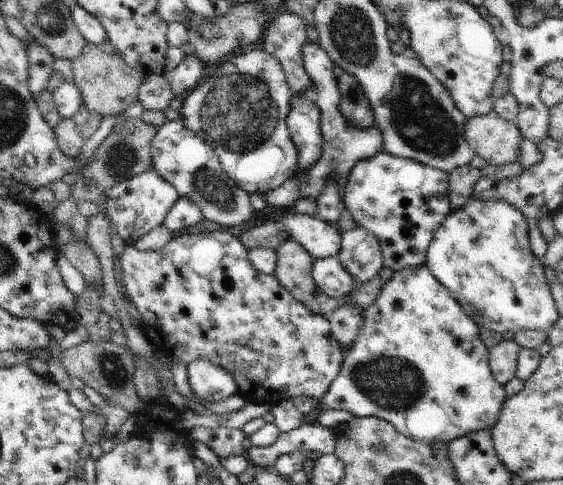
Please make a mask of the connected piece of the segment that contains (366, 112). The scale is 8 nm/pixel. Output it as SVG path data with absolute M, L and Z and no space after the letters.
M343 73L338 78L338 89L341 97L339 111L349 121L349 125L359 129L373 127L374 112L357 79L349 73Z

